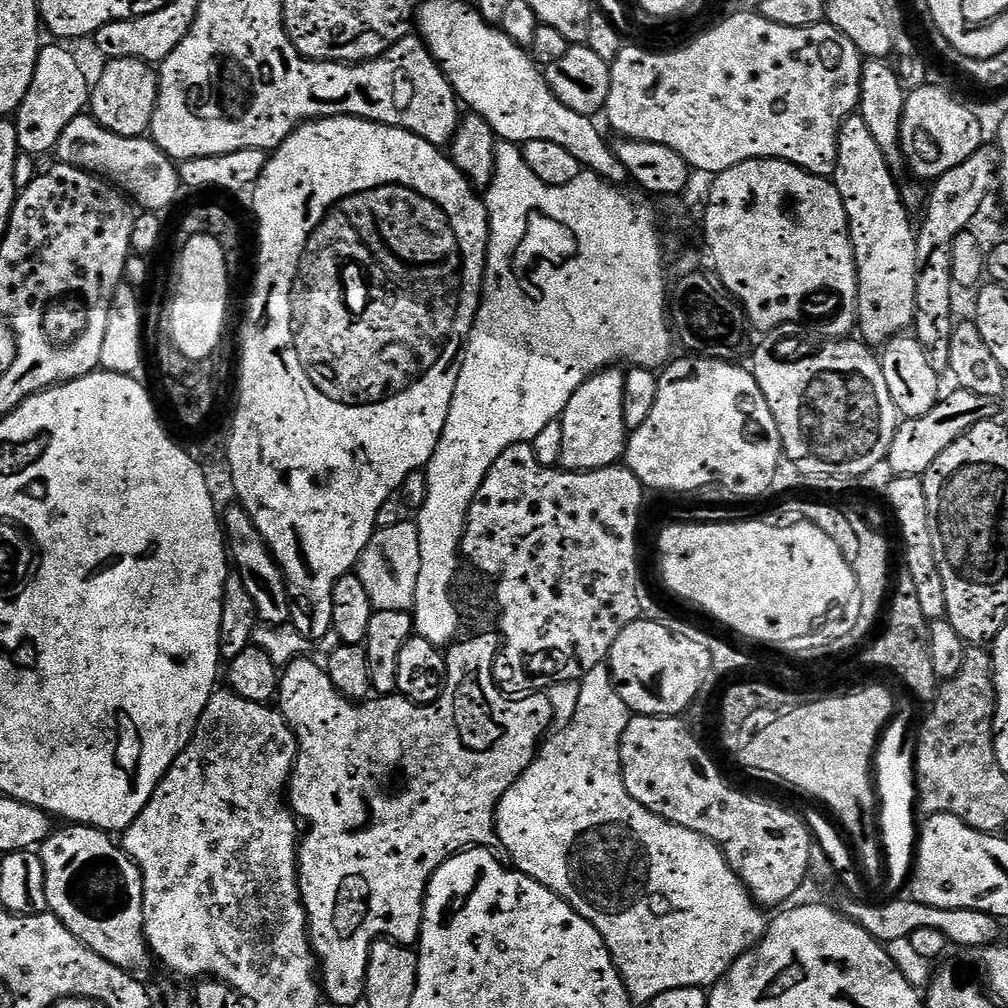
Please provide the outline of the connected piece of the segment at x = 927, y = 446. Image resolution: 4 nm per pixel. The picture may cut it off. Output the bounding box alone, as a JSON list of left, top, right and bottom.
[886,390,998,477]

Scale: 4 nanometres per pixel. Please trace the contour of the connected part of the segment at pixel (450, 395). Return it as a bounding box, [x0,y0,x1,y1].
[226,116,490,642]

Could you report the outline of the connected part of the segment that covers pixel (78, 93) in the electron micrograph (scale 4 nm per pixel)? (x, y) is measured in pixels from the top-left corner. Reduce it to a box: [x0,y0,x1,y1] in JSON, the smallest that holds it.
[14,43,90,156]

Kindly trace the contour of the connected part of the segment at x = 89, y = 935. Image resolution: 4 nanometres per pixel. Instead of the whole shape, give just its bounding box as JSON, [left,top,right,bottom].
[38,823,154,974]

